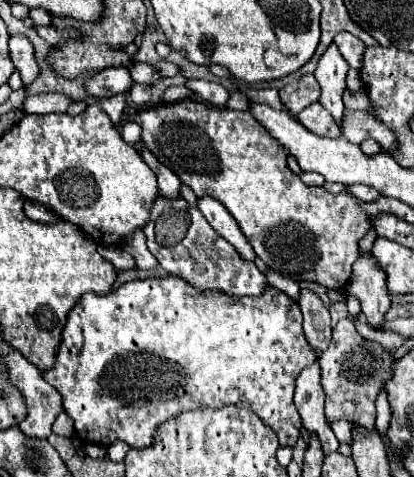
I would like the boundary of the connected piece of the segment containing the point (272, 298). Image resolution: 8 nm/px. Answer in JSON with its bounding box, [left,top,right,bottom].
[42,275,314,449]

